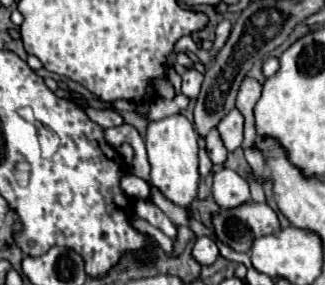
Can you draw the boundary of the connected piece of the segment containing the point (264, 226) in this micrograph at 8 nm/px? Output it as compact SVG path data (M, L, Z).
M247 202L213 216L215 236L237 252L249 252L255 238L275 234L277 230L281 230L279 218L267 204Z

